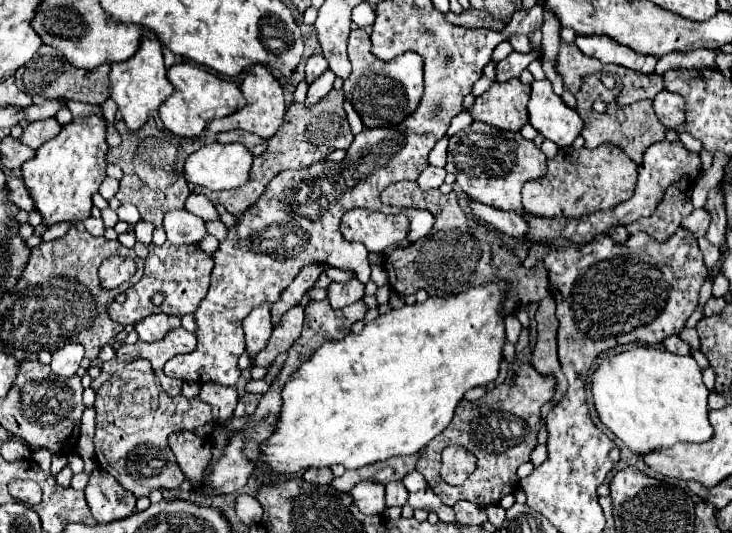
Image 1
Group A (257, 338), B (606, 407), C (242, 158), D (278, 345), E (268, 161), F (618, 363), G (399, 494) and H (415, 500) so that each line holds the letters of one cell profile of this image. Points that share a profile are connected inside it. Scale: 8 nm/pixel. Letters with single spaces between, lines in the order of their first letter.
A
B F
C
D
E
G
H

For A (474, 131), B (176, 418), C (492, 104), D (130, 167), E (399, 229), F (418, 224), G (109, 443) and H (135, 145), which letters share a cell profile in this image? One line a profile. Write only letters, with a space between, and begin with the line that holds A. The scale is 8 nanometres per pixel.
A
B G
C
D H
E
F

